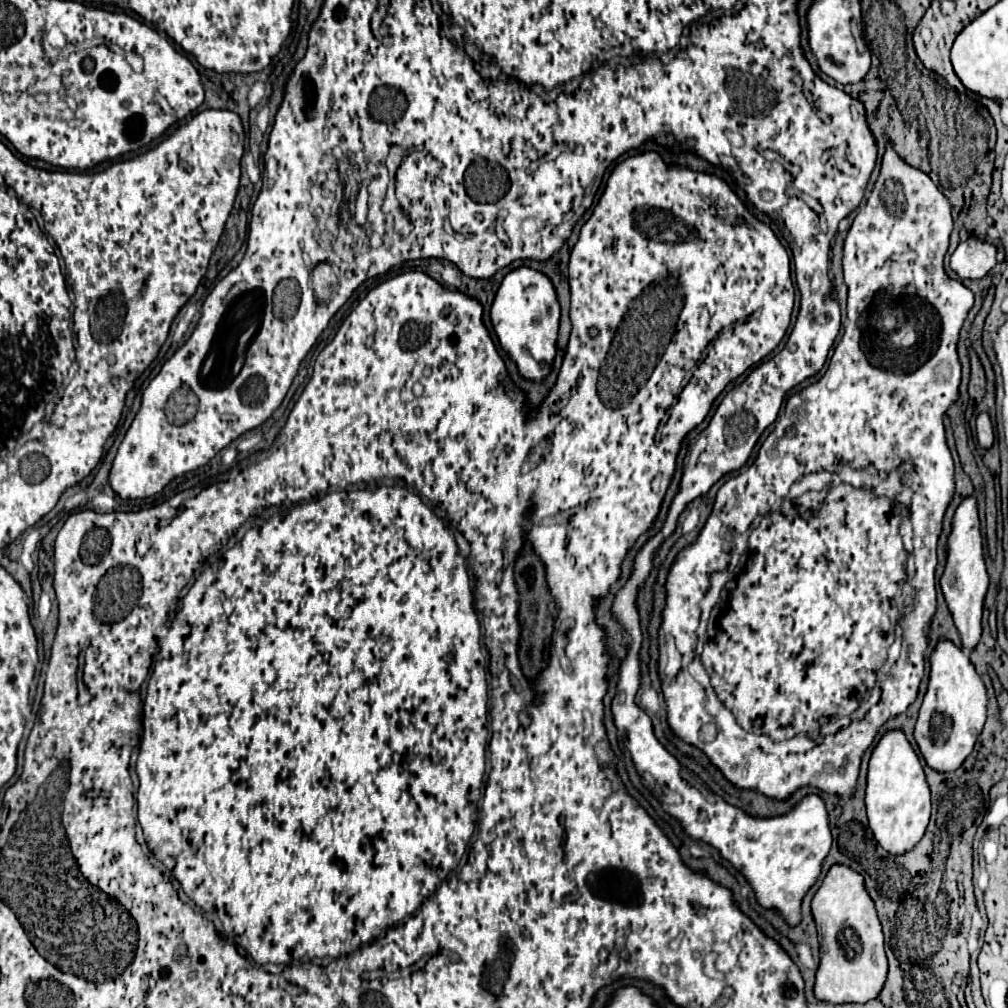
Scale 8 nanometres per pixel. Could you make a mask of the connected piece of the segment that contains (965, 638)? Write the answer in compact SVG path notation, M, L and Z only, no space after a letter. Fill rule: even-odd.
M973 495L963 497L959 507L953 513L951 533L947 537L947 561L945 571L941 577L941 591L945 603L953 615L955 627L959 629L963 649L973 649L981 635L981 613L983 613L983 599L989 587L989 577L985 571L983 561L983 539L979 531L979 517L977 517L977 501Z

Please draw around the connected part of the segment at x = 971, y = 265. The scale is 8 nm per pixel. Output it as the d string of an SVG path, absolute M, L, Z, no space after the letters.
M975 237L959 243L959 247L953 251L949 267L961 277L961 279L981 279L987 275L997 259L997 249L993 245L987 245Z

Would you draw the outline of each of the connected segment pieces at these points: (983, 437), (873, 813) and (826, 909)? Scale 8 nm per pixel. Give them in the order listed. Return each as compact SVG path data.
M979 413L977 415L977 439L979 439L979 445L989 449L993 445L993 425L991 425L991 419L987 413Z
M901 729L885 731L871 753L867 769L867 817L875 839L893 855L907 853L925 833L931 815L929 785L921 761Z
M843 863L831 865L821 887L813 895L811 913L821 945L815 997L827 1003L867 1003L875 999L885 983L887 957L881 923L863 875Z

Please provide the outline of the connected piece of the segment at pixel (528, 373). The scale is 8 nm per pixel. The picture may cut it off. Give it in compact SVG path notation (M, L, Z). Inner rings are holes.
M525 265L509 271L495 295L491 321L501 347L517 363L523 377L543 379L551 371L559 329L559 301L551 279L543 271Z

